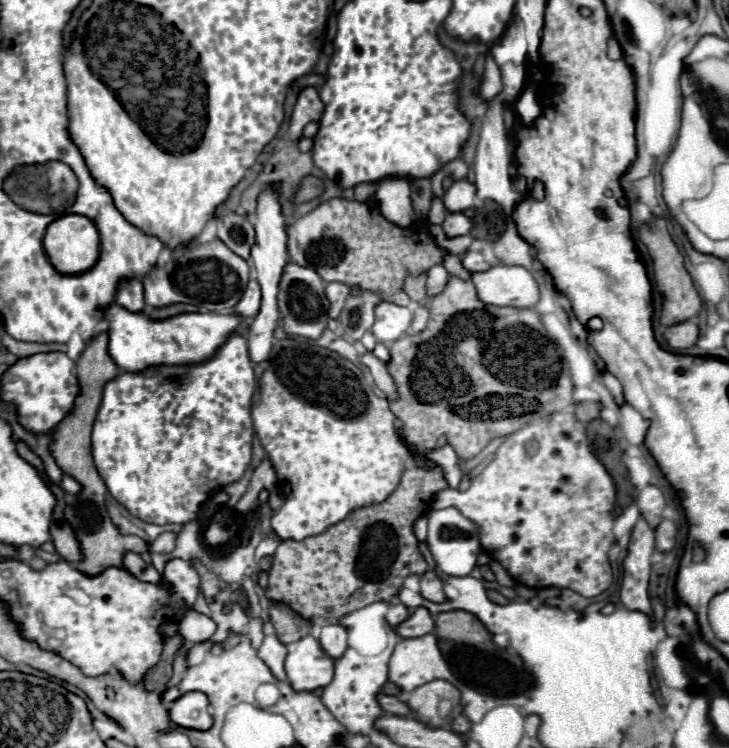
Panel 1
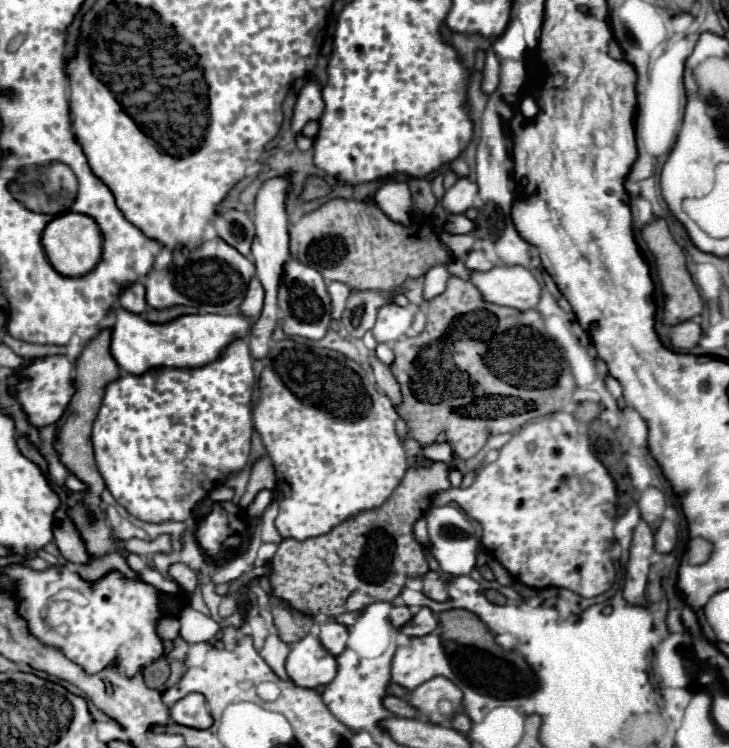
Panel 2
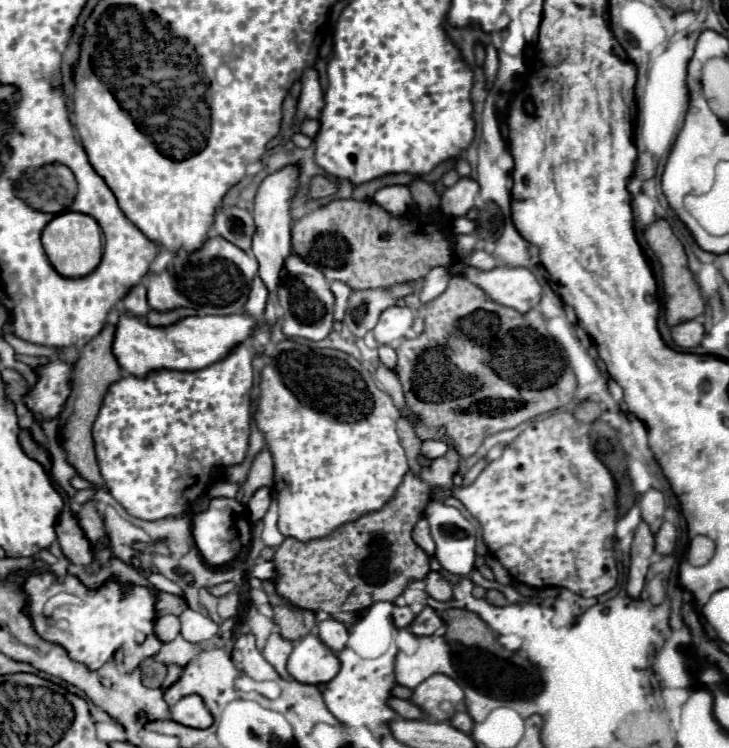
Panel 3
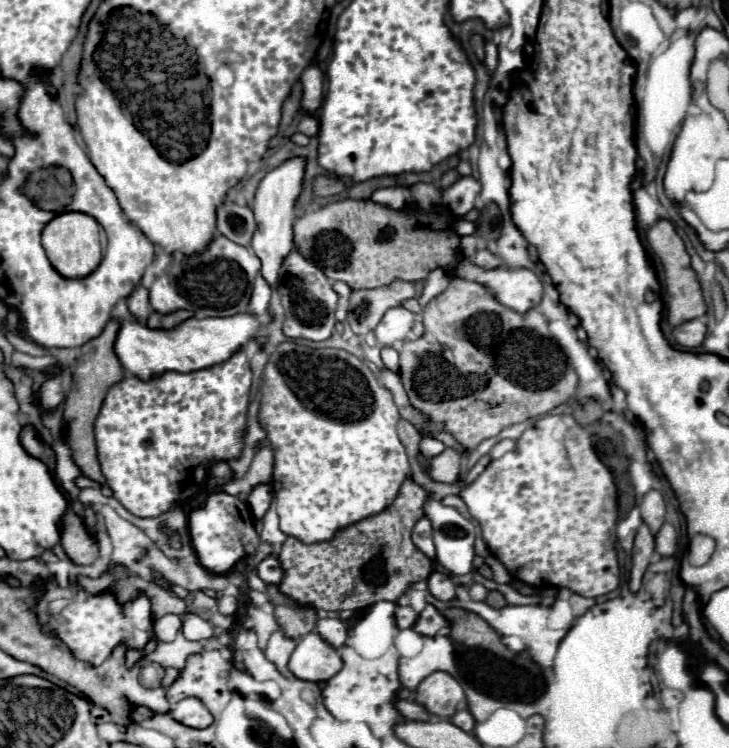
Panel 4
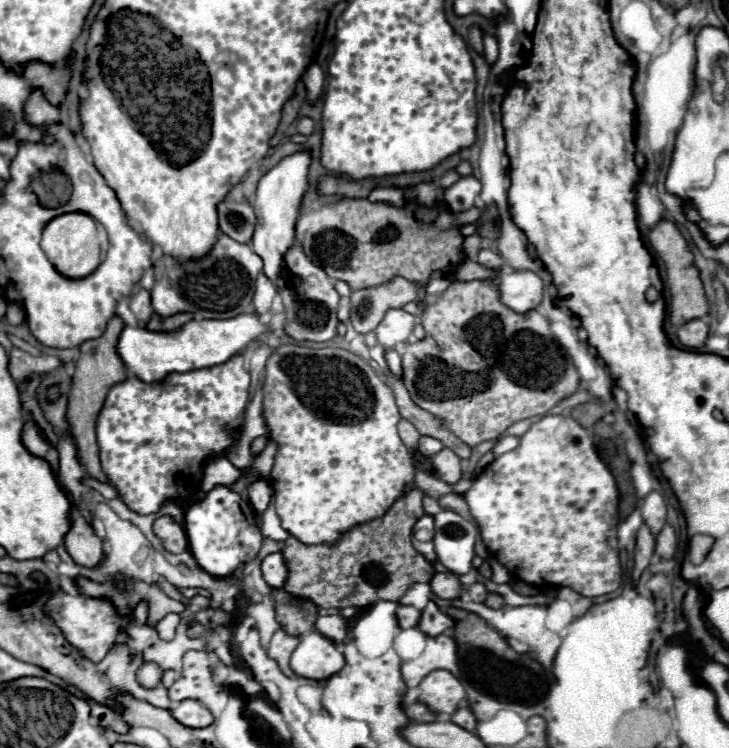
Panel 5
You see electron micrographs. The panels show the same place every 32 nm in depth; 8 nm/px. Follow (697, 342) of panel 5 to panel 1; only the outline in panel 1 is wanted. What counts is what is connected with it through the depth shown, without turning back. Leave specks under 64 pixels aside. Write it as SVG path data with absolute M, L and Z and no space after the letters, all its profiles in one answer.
M686 320L686 322L680 322L680 324L674 324L666 330L664 338L668 340L668 344L674 348L674 350L684 350L684 348L692 348L698 340L698 334L700 334L700 328L698 324Z

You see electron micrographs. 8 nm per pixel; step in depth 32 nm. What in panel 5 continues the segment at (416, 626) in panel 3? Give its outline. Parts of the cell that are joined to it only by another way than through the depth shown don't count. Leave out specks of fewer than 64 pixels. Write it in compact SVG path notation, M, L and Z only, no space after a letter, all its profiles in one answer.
M432 600L428 602L428 606L422 610L422 618L420 618L420 624L418 628L422 632L426 632L428 636L438 636L438 634L444 634L448 630L454 628L454 620L444 614Z

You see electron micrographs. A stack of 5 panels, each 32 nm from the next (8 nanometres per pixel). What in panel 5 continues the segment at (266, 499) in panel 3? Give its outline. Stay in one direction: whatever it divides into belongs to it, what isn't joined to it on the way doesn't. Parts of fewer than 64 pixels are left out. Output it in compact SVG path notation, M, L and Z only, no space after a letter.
M256 478L256 480L248 482L246 490L248 490L250 502L252 502L254 508L256 508L256 514L262 514L262 512L266 510L268 502L270 502L270 492L272 492L270 482L268 482L266 478Z

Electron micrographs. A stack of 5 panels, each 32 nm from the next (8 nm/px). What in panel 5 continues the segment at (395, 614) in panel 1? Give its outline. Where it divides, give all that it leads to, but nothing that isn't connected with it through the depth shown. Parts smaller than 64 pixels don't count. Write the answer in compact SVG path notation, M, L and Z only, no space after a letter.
M398 606L396 610L400 628L414 628L420 622L420 610L416 610L414 606Z

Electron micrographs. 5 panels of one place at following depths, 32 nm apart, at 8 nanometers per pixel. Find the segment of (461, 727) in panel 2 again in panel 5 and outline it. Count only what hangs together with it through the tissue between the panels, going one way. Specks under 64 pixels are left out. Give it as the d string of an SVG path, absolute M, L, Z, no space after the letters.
M470 706L458 708L458 710L452 714L452 722L458 724L458 726L462 726L462 728L468 728L470 732L474 732L474 730L476 730L476 724L478 724L478 720L476 720L474 712L470 710Z

